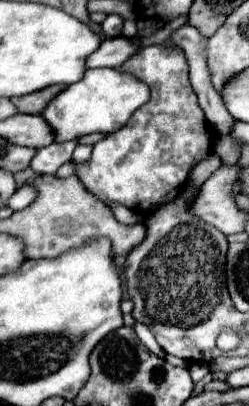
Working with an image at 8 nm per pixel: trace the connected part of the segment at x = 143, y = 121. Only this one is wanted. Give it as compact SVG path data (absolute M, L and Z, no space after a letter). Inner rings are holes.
M178 45L142 47L120 69L150 87L150 101L136 109L122 129L100 139L92 149L92 159L78 165L76 175L100 201L116 201L136 213L152 213L166 203L166 197L184 187L192 165L208 159L214 147L188 81L184 51Z

